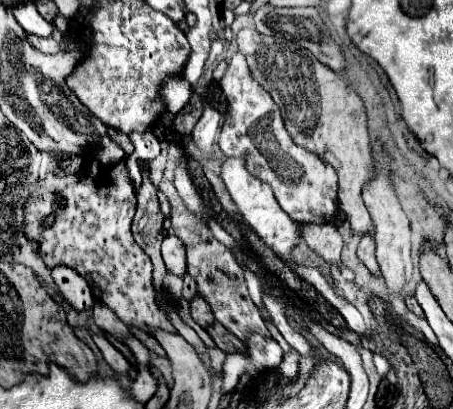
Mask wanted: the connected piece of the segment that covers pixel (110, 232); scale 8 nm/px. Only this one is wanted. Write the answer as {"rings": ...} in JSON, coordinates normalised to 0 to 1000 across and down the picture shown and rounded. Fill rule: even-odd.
{"rings":[[[227,335],[205,374],[196,374],[196,423],[210,428],[214,443],[152,443],[152,428],[130,433],[108,423],[95,452],[86,452],[55,496],[55,575],[86,594],[86,614],[104,653],[161,653],[201,697],[210,697],[214,731],[245,751],[276,795],[294,795],[316,809],[329,800],[382,814],[386,800],[342,741],[333,638],[289,575],[302,482],[280,428],[272,364],[241,335]],[[121,477],[143,487],[139,516],[121,511]],[[113,521],[121,526],[121,545],[104,555],[99,535]]]}

